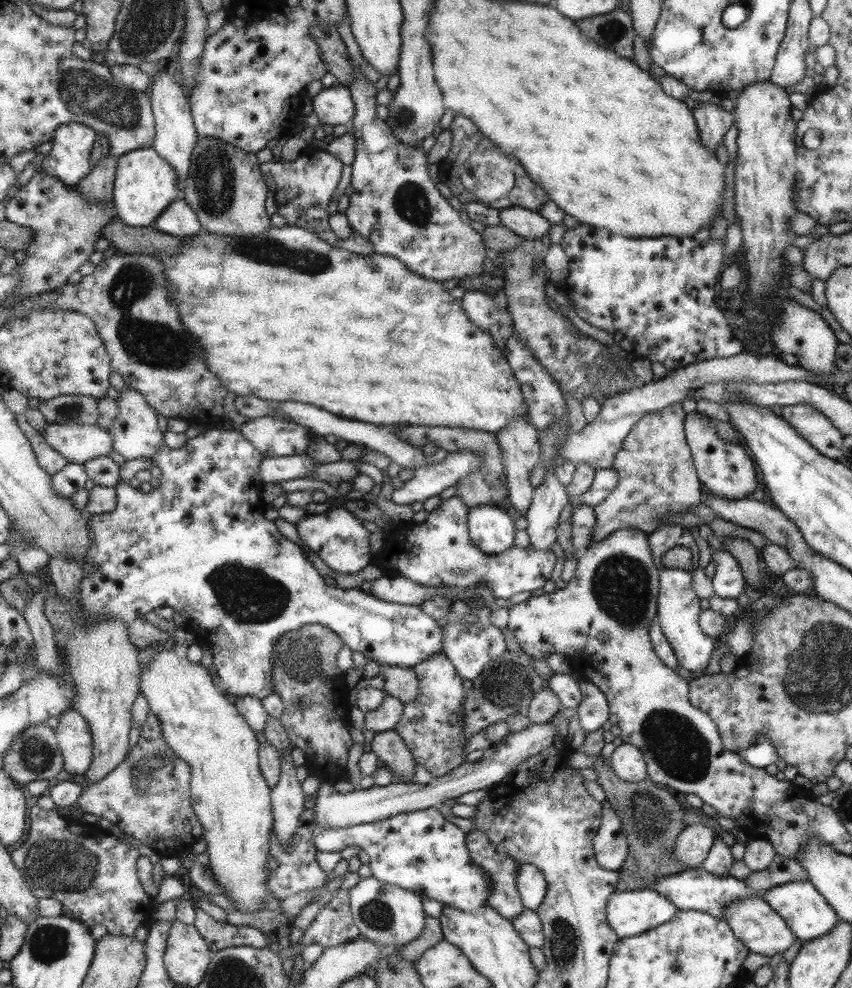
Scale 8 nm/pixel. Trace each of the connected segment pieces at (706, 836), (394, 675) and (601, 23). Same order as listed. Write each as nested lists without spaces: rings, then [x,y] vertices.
[[[692,824],[679,834],[674,844],[674,857],[688,868],[699,868],[714,838],[715,834],[708,826]]]
[[[387,666],[381,670],[384,680],[384,692],[397,697],[402,702],[409,702],[418,695],[419,680],[413,668]]]
[[[621,9],[585,18],[577,21],[576,24],[581,32],[597,45],[632,61],[635,32],[630,16]]]

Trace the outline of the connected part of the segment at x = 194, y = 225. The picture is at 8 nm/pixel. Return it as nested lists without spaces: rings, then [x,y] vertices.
[[[181,196],[158,216],[153,227],[163,234],[177,237],[194,235],[201,230],[197,216]]]

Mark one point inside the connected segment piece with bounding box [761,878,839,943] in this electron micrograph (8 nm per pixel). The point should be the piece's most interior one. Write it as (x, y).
(799, 903)

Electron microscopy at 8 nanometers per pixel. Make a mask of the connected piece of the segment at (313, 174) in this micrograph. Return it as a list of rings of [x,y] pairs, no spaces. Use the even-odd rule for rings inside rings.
[[[307,148],[304,151],[303,161],[271,160],[262,164],[261,173],[266,181],[267,192],[271,192],[271,198],[275,201],[275,212],[282,216],[288,225],[309,229],[315,233],[315,236],[337,248],[347,249],[349,252],[362,256],[373,254],[373,245],[358,232],[351,229],[347,238],[339,239],[327,224],[327,218],[330,216],[327,213],[329,198],[333,196],[333,190],[337,188],[342,166],[342,162],[327,151]]]

